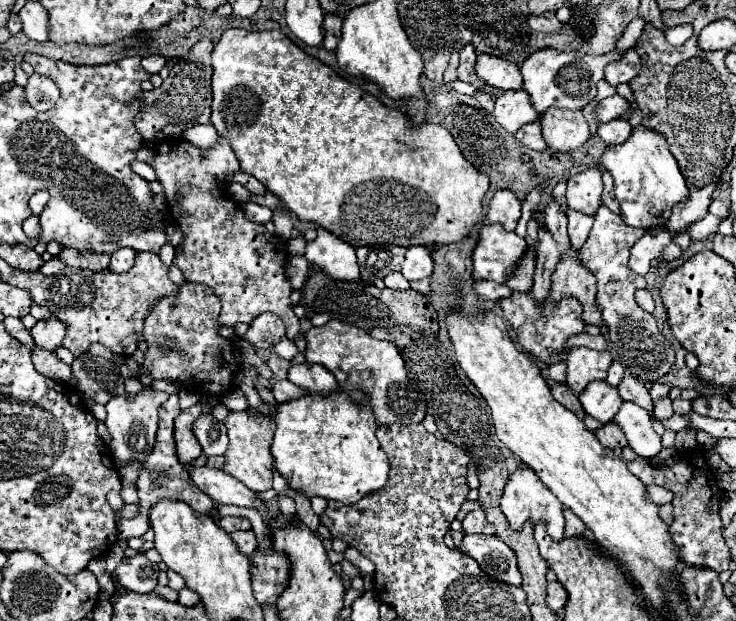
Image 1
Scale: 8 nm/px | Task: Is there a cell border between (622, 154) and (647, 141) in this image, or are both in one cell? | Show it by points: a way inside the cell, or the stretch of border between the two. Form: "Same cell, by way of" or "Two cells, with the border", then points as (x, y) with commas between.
Same cell, by way of (635, 149)

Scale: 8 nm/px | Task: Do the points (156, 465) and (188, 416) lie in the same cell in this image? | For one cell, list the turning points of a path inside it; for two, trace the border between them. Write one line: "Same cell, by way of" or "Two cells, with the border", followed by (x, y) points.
Two cells, with the border (181, 411), (181, 413), (176, 417), (176, 420), (174, 421), (173, 434), (175, 439), (176, 453), (178, 454), (180, 463), (183, 464)

